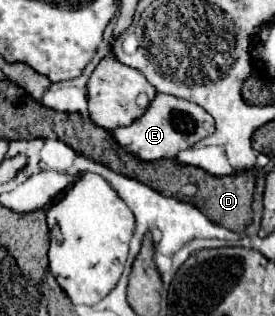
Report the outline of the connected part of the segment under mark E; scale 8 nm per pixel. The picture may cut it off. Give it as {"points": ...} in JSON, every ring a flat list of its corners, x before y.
{"points":[[157,94,141,118,137,118,131,126,111,130,111,136,125,152,143,162,155,162,161,158,175,158,179,150,187,150,199,140,207,138,211,130,203,126,205,120,211,120,211,116,201,106,171,94]]}

